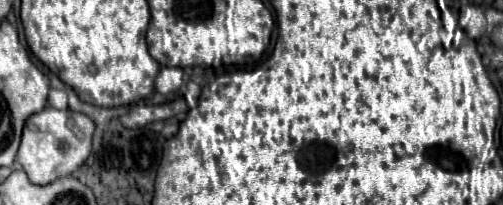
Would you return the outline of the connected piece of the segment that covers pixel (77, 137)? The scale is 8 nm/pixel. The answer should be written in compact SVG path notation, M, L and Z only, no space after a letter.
M45 107L43 111L27 119L21 147L17 153L17 163L23 167L31 183L49 185L61 177L71 175L87 161L87 157L91 155L93 131L95 131L95 123L87 115L75 113L69 109L59 111L53 107Z

